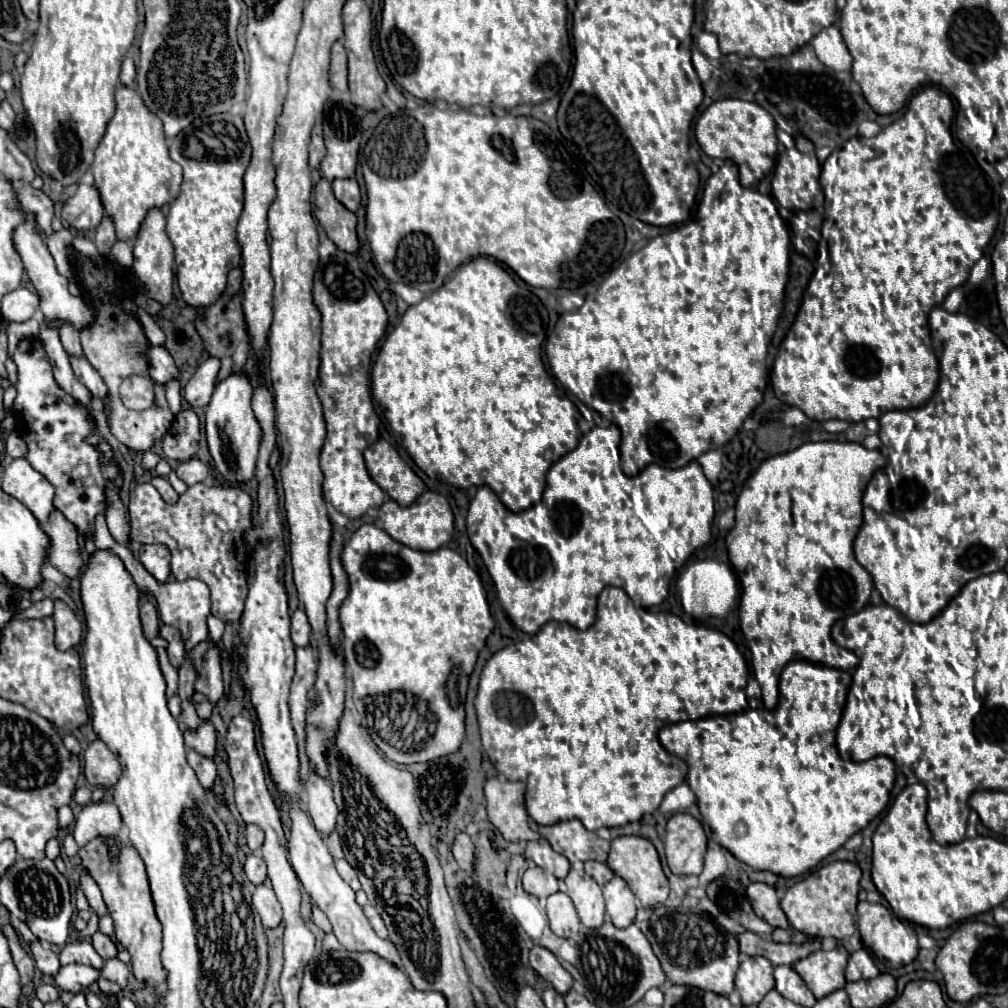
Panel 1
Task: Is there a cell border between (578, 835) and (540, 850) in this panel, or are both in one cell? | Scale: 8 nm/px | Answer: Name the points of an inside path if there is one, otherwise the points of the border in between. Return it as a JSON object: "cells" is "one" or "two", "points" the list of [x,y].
{"cells":"two","points":[[539,837],[545,838],[557,853],[567,857],[570,864],[572,864]]}

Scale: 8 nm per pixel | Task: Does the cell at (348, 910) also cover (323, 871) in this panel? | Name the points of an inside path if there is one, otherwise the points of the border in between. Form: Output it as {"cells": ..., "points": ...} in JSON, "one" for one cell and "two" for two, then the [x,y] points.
{"cells":"one","points":[[340,898]]}

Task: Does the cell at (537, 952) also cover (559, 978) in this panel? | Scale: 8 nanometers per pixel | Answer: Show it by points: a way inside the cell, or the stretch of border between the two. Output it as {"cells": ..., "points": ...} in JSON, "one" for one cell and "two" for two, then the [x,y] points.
{"cells":"one","points":[[545,958]]}

